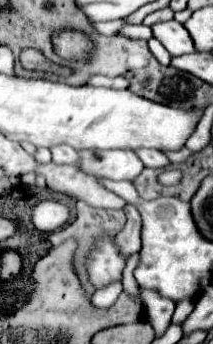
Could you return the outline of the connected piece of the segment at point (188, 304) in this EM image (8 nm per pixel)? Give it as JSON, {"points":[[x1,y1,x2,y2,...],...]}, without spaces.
{"points":[[181,300,176,304,171,323,181,324,195,308,195,300]]}

